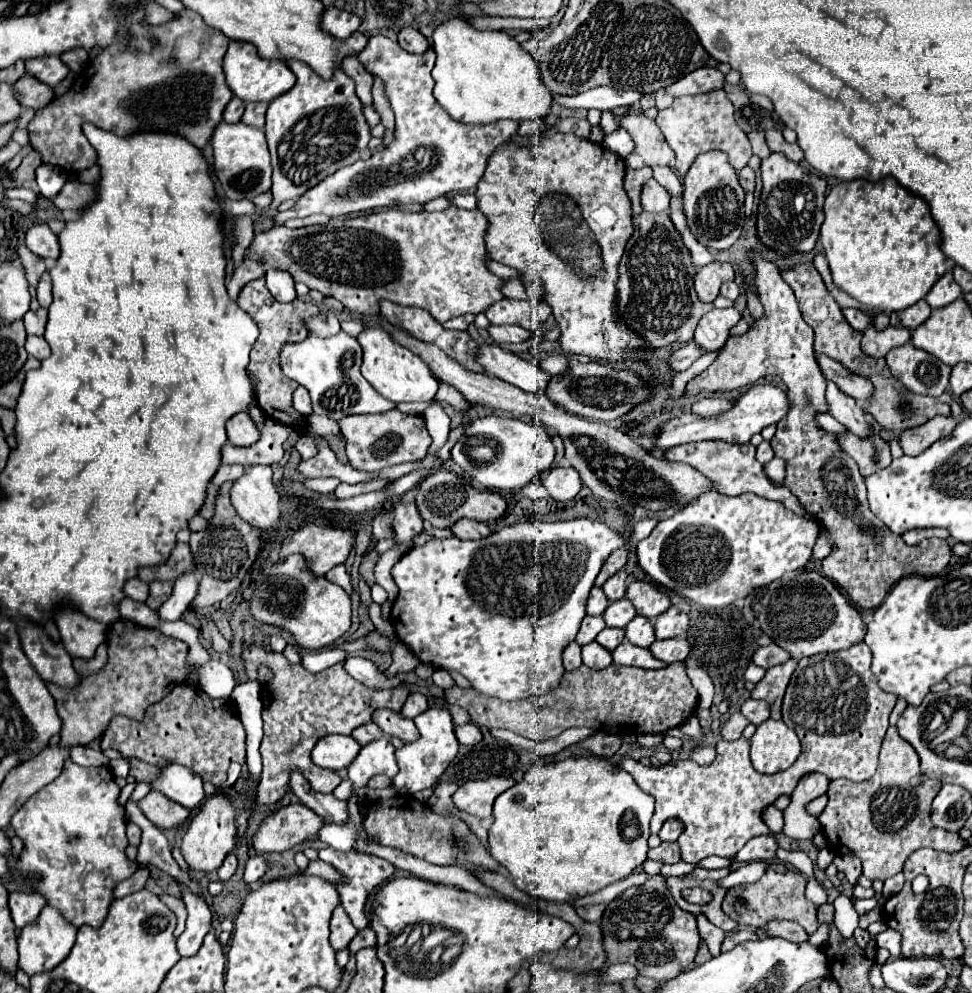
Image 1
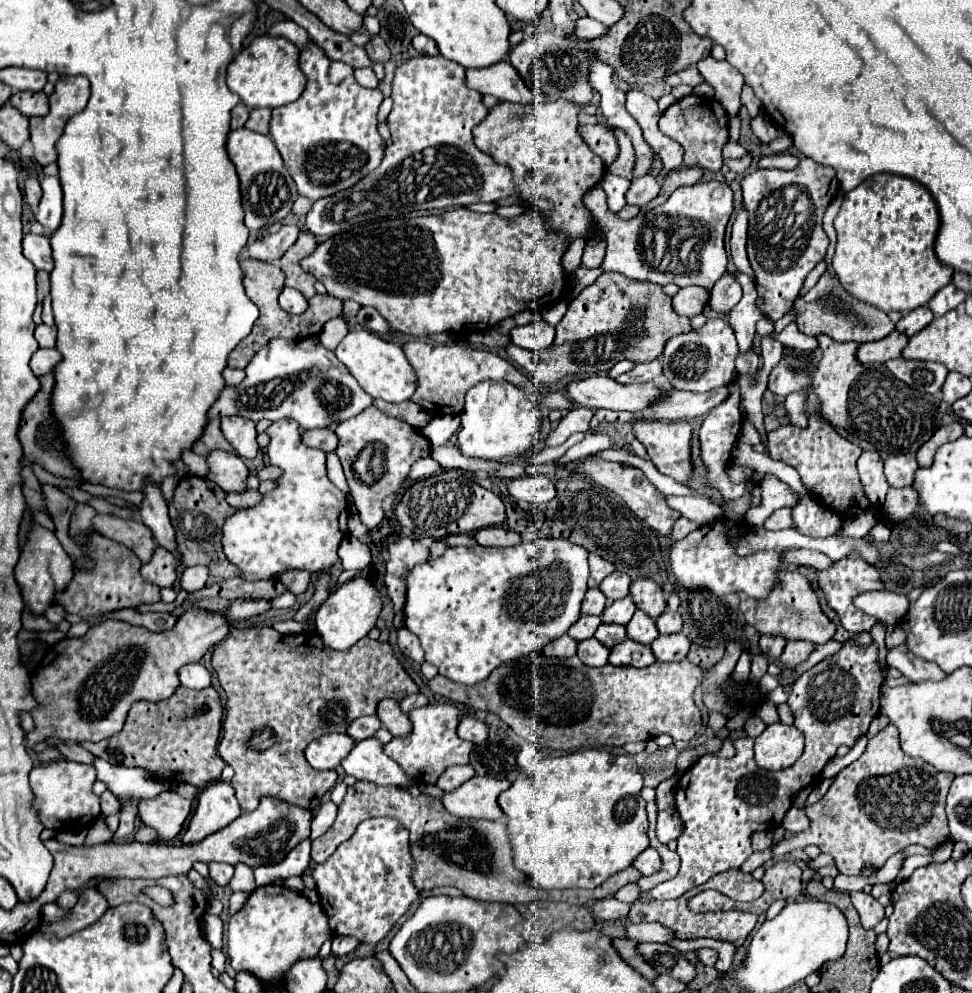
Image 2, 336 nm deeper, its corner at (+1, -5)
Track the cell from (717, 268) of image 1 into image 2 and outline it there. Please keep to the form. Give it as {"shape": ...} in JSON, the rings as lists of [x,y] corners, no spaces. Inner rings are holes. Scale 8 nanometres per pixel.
{"shape":[[[687,286],[681,288],[675,296],[673,296],[673,308],[677,310],[677,314],[693,318],[697,314],[703,312],[703,308],[709,302],[709,290],[701,288],[701,286]]]}

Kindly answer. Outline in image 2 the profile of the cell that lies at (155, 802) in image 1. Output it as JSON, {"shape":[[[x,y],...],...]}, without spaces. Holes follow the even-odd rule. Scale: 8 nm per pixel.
{"shape":[[[165,792],[149,802],[139,802],[139,818],[145,826],[153,828],[161,840],[171,842],[183,828],[191,812],[191,800],[177,792]]]}

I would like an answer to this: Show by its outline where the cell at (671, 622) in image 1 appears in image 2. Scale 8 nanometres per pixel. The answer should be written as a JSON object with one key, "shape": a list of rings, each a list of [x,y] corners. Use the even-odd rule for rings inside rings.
{"shape":[[[663,612],[655,622],[657,622],[659,634],[675,634],[675,632],[681,632],[681,626],[683,626],[683,620],[677,612]]]}

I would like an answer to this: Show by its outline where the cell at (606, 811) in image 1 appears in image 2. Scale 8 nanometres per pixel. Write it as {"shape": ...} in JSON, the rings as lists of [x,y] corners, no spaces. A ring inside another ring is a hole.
{"shape":[[[535,742],[529,744],[535,746],[535,756],[527,760],[542,762],[535,767],[528,766],[531,762],[525,762],[511,788],[499,794],[499,806],[507,816],[507,832],[513,848],[515,868],[527,876],[533,888],[545,890],[597,888],[609,876],[629,868],[633,860],[649,846],[645,800],[641,798],[643,776],[639,774],[633,756],[615,756],[597,748],[561,752]]]}

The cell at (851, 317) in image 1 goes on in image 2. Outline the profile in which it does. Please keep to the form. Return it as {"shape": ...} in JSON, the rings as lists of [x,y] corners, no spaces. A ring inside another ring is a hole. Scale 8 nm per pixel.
{"shape":[[[825,272],[803,298],[795,300],[795,310],[797,310],[797,326],[801,332],[809,336],[827,334],[837,342],[859,342],[859,344],[873,342],[885,338],[895,328],[895,324],[887,318],[885,312],[849,296],[841,286],[841,282],[831,272]]]}

